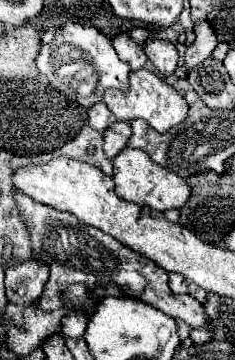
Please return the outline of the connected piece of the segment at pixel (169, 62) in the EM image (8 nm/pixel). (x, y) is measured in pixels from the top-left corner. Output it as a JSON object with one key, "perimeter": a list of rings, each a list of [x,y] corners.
{"perimeter":[[[150,40],[150,42],[146,42],[144,52],[164,78],[170,76],[178,66],[180,56],[178,56],[174,42],[170,42],[170,40]]]}

